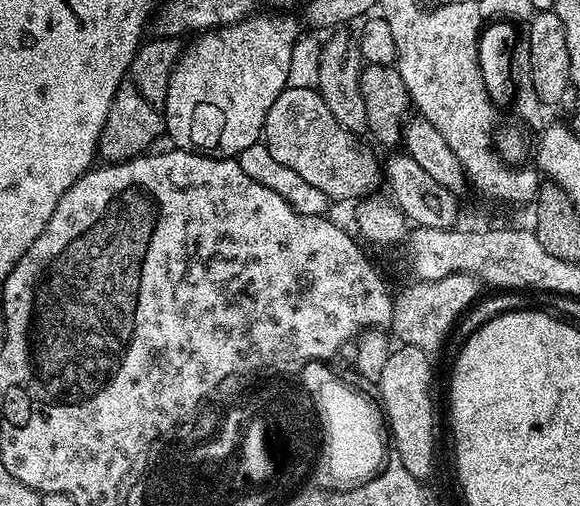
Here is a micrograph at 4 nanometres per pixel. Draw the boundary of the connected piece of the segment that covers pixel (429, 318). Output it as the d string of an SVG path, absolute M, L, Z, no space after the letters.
M455 272L437 280L412 282L409 288L395 293L392 301L391 335L396 335L401 345L409 344L426 353L436 354L444 340L446 344L451 337L460 317L481 299L480 288L482 289L481 281L465 272Z

